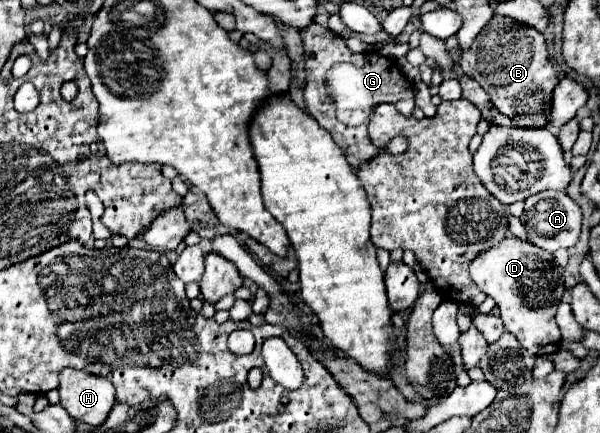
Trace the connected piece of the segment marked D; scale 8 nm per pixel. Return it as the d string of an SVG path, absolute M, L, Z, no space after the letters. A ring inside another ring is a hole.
M506 237L498 247L480 253L470 263L470 275L474 283L496 301L506 331L510 331L530 355L552 355L560 349L562 337L554 317L562 301L564 279L552 253L516 237ZM542 305L552 305L552 309L546 313Z

